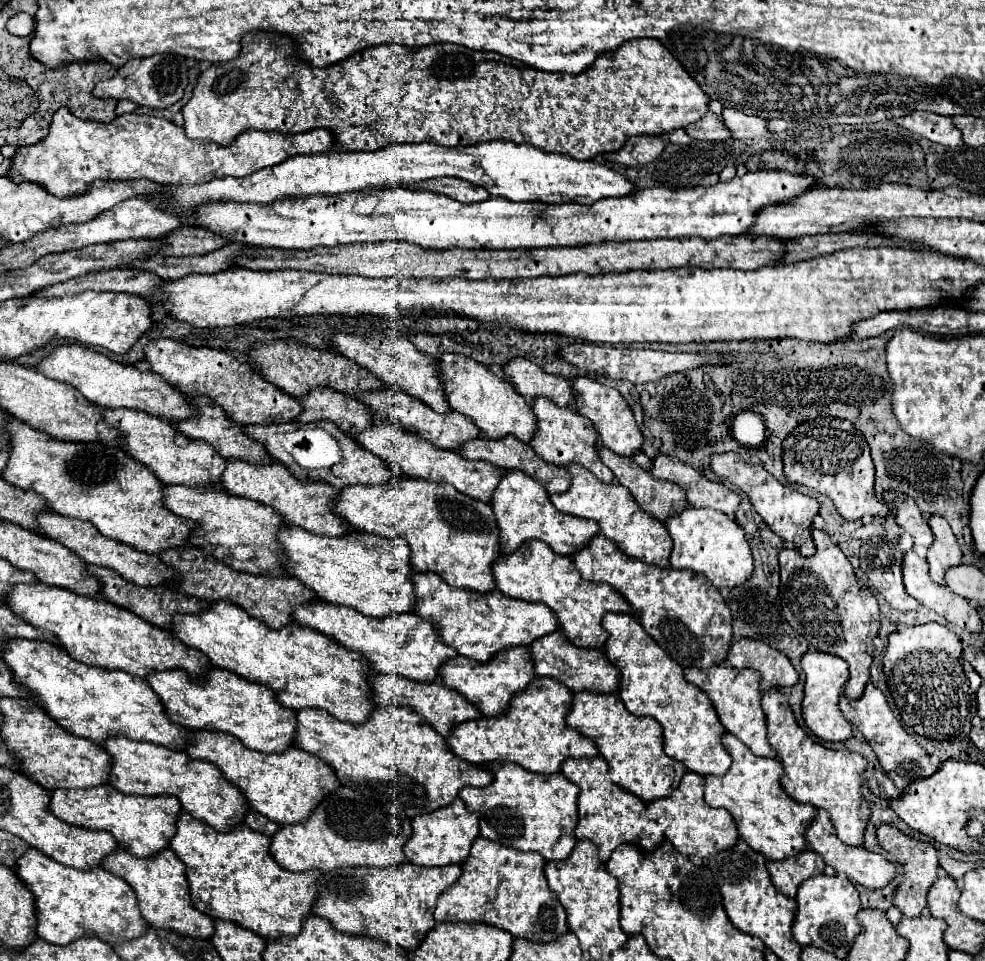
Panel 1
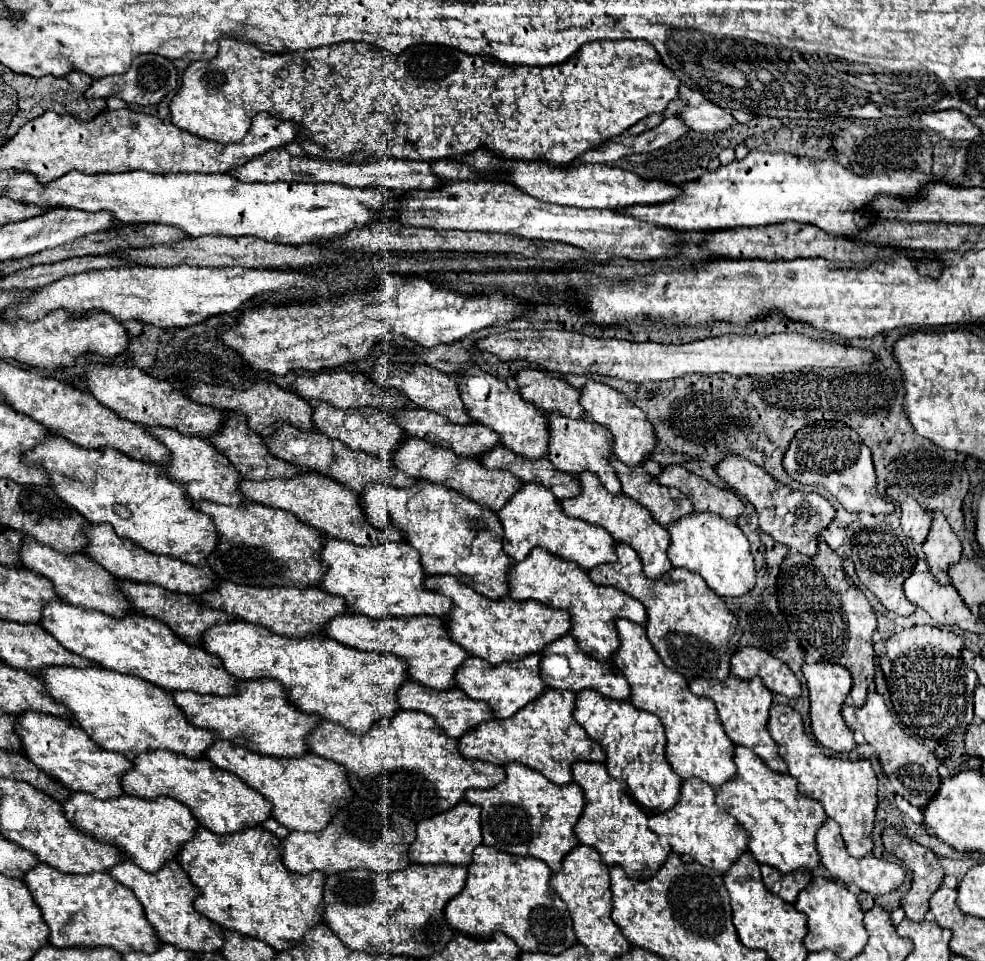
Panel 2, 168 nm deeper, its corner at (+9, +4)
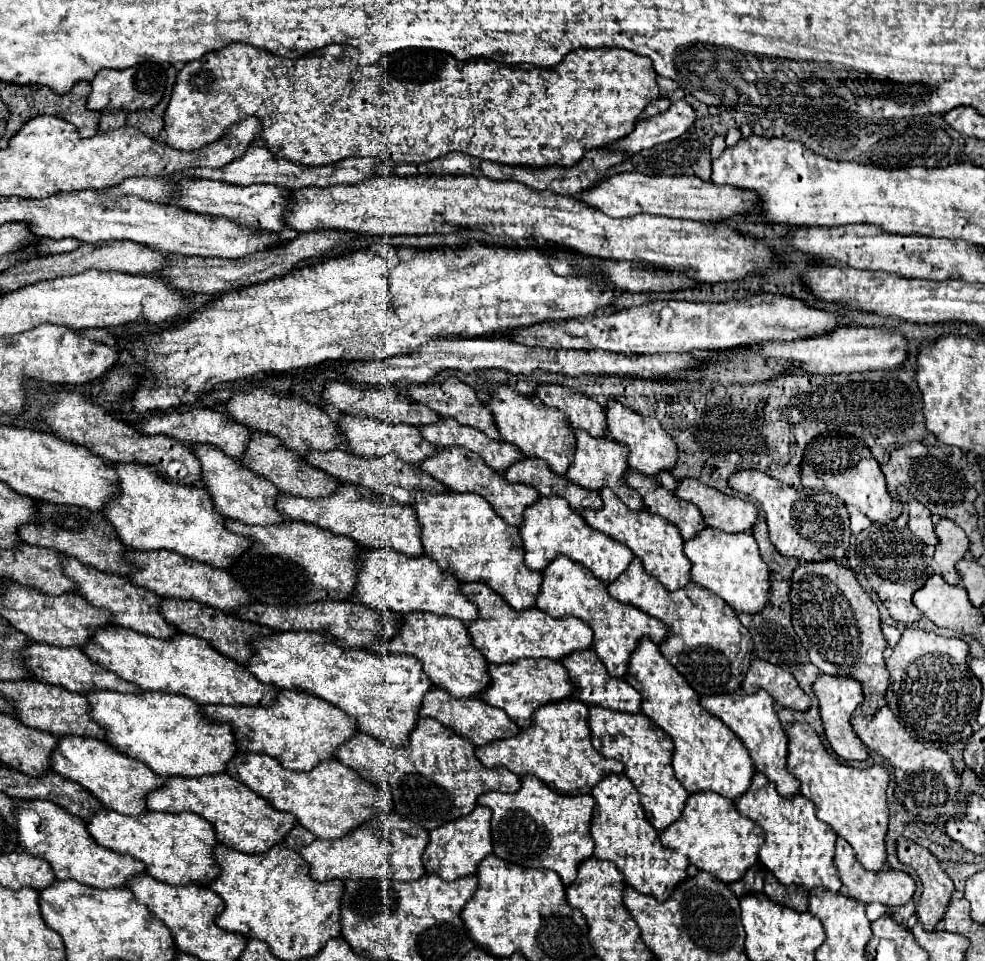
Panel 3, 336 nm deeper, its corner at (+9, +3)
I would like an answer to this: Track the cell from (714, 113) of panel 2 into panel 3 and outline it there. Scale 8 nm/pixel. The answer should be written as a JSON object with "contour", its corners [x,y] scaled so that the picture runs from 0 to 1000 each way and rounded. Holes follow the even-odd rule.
{"contour":[[[685,105],[675,118],[649,124],[641,140],[616,151],[616,155],[632,157],[632,159],[649,159],[651,155],[661,155],[669,149],[683,147],[695,138],[706,128],[706,116],[695,105]]]}

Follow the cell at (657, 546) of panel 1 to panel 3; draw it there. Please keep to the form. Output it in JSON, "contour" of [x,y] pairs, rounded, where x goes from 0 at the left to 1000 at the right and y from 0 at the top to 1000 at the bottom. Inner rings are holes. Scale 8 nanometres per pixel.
{"contour":[[[610,509],[608,511],[610,519],[612,519],[612,530],[608,532],[592,532],[592,540],[596,542],[596,546],[608,555],[614,555],[616,559],[635,565],[645,580],[649,580],[653,584],[653,590],[657,592],[657,596],[661,596],[665,602],[669,602],[669,607],[679,613],[679,615],[687,615],[691,611],[695,611],[702,605],[702,584],[695,580],[693,575],[693,559],[689,555],[689,550],[685,546],[681,546],[679,542],[675,542],[669,536],[661,536],[659,532],[641,532],[637,525],[632,525],[632,521],[620,511],[620,509]]]}

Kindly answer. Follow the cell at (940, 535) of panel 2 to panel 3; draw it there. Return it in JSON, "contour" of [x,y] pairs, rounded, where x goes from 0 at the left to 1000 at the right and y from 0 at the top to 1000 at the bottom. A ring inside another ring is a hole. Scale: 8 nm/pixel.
{"contour":[[[955,540],[949,546],[949,555],[953,559],[951,571],[949,571],[949,586],[953,590],[955,600],[965,607],[965,609],[974,609],[976,607],[976,598],[972,596],[970,588],[974,582],[980,580],[982,569],[984,569],[984,561],[978,555],[978,550],[974,546],[970,546],[963,540]]]}

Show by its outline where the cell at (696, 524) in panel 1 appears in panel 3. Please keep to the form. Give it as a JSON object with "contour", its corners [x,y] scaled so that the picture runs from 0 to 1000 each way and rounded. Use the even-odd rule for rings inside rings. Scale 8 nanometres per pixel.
{"contour":[[[716,548],[714,555],[695,563],[695,578],[704,586],[702,605],[736,623],[750,638],[773,638],[781,630],[781,592],[773,582],[766,559],[762,555],[734,555]]]}

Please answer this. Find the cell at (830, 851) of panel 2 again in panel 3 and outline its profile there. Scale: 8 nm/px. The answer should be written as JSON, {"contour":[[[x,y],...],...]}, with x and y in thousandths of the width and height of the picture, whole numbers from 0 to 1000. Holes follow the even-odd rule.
{"contour":[[[850,873],[850,886],[848,886],[848,900],[852,904],[852,913],[858,921],[858,925],[862,927],[862,931],[874,940],[896,940],[896,942],[903,942],[903,944],[913,944],[913,942],[919,942],[927,935],[927,929],[929,929],[929,917],[917,908],[917,906],[909,906],[909,904],[901,904],[896,908],[884,908],[882,904],[878,904],[864,879],[858,875],[858,873]]]}

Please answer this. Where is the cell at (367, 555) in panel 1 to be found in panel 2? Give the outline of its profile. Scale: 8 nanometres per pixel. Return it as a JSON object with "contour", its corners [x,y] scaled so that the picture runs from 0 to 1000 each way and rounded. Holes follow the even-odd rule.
{"contour":[[[328,560],[328,570],[324,572],[326,587],[332,589],[332,597],[326,601],[324,612],[328,612],[334,618],[340,618],[350,624],[352,633],[356,637],[375,641],[375,643],[393,643],[393,641],[452,641],[454,633],[458,633],[458,624],[452,620],[446,620],[442,616],[434,616],[429,612],[431,595],[425,587],[425,574],[417,570],[413,564],[391,564],[383,568],[360,568],[350,562],[340,560]]]}

